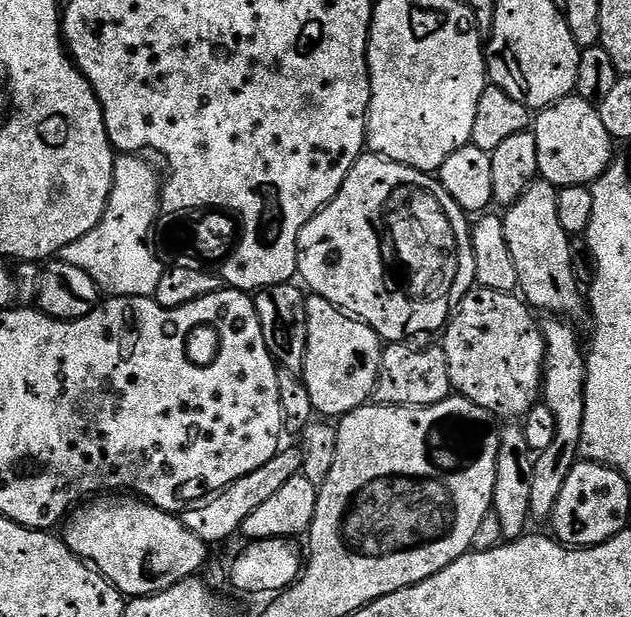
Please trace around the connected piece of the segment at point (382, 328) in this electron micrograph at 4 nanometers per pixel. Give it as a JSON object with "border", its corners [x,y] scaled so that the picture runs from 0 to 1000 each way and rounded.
{"border":[[[577,248],[569,253],[569,259],[559,267],[559,274],[547,287],[547,293],[529,323],[517,335],[507,339],[477,371],[471,446],[475,454],[482,452],[479,457],[488,473],[509,480],[529,498],[550,506],[558,517],[569,517],[575,524],[583,524],[597,538],[609,558],[645,556],[647,553],[658,553],[662,543],[683,543],[688,536],[691,540],[700,538],[718,509],[718,501],[726,498],[727,489],[739,481],[740,473],[754,464],[742,350],[724,332],[724,326],[718,326],[718,319],[712,319],[712,313],[705,313],[705,306],[696,297],[694,288],[653,271],[624,264],[621,258],[609,258],[605,251]]]}

